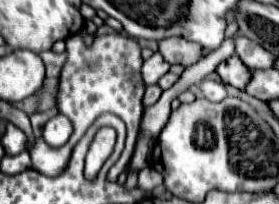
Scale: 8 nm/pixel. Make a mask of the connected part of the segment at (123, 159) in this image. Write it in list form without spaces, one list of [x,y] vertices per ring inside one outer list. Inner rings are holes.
[[[119,33],[97,35],[91,47],[87,47],[79,35],[69,37],[65,43],[67,43],[69,57],[61,71],[57,103],[59,103],[59,111],[65,113],[73,121],[75,129],[73,129],[71,139],[61,147],[51,149],[51,147],[47,147],[47,143],[43,139],[37,139],[35,145],[31,145],[31,149],[29,149],[29,155],[33,159],[33,169],[37,169],[39,173],[49,175],[49,177],[53,177],[55,173],[59,175],[63,165],[67,165],[73,147],[85,135],[85,131],[89,129],[95,119],[103,113],[113,113],[113,115],[121,117],[127,125],[127,141],[125,141],[123,153],[119,157],[119,161],[109,169],[109,179],[117,181],[133,155],[133,147],[135,147],[135,139],[137,139],[141,115],[143,115],[142,100],[145,83],[141,79],[141,63],[143,63],[141,47],[137,45],[135,39],[123,37]]]

